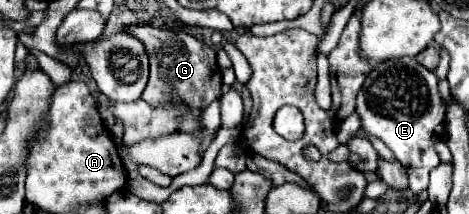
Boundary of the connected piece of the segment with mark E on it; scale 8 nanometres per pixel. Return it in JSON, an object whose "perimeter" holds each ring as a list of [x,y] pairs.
{"perimeter":[[[391,58],[379,62],[367,76],[357,96],[357,114],[361,128],[383,140],[395,158],[405,166],[409,190],[419,194],[429,184],[429,172],[439,164],[435,142],[445,132],[445,108],[437,92],[437,78],[415,58]]]}

